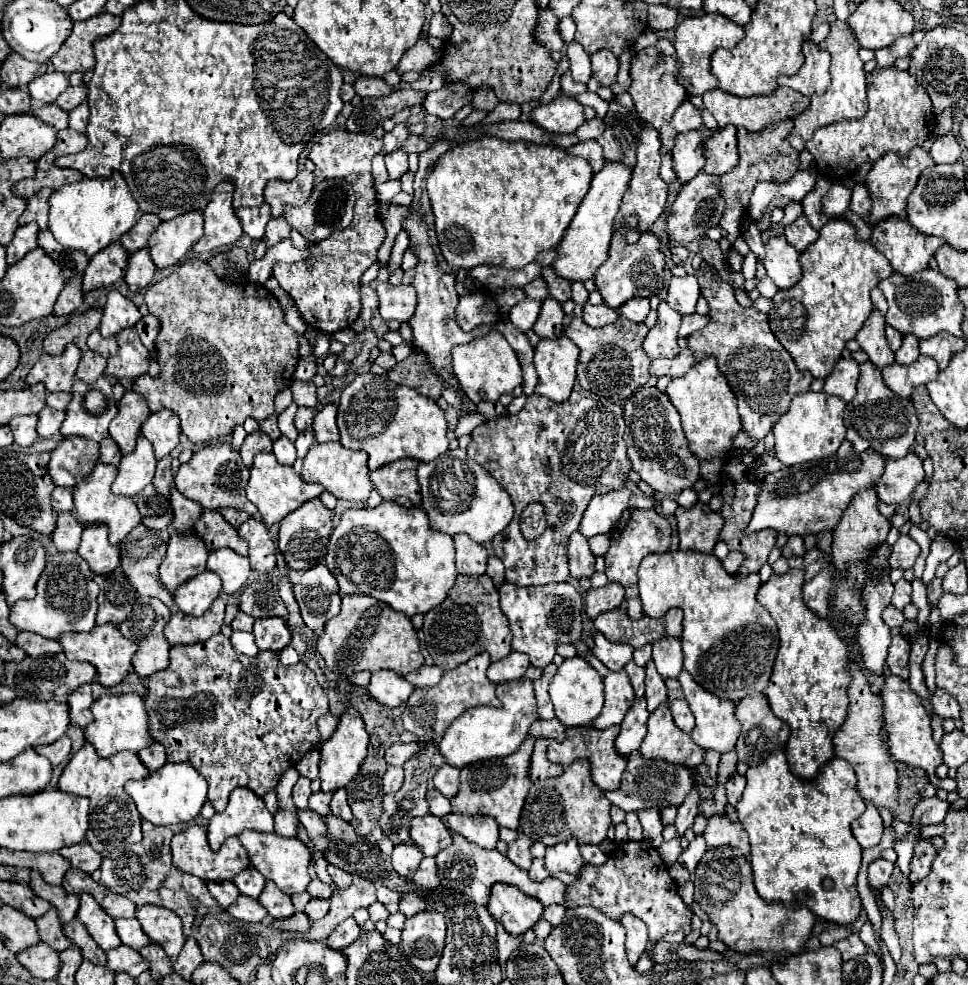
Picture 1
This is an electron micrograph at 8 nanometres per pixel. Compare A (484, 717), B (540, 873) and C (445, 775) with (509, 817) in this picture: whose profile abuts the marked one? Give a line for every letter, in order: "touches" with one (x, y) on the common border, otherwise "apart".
A: touches (495, 757)
B: apart
C: touches (458, 785)

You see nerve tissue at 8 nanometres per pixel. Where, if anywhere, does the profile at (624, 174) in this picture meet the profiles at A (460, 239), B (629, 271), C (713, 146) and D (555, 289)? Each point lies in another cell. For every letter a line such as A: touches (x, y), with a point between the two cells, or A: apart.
A: touches (576, 211)
B: touches (606, 256)
C: apart
D: touches (559, 275)

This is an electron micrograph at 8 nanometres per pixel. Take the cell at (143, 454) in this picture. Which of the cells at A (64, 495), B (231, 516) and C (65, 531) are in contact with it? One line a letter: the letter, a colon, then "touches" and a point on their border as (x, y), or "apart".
A: apart
B: apart
C: apart

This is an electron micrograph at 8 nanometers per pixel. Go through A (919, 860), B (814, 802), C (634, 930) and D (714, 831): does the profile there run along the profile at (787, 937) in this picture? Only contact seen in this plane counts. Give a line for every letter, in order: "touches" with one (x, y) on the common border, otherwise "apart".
A: apart
B: touches (776, 902)
C: apart
D: touches (731, 848)

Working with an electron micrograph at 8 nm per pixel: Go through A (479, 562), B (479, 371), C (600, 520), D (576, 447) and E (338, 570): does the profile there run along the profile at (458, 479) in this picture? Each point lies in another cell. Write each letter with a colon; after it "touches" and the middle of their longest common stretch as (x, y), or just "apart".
A: touches (469, 537)
B: apart
C: apart
D: touches (499, 484)
E: touches (431, 527)

